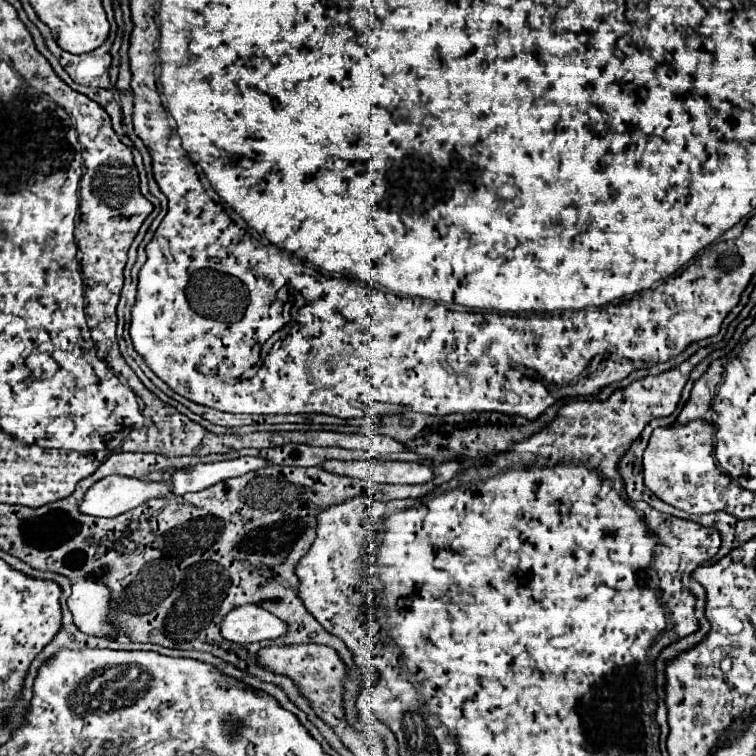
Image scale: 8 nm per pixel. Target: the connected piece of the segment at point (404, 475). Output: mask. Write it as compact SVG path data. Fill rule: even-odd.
M325 461L323 469L337 473L337 475L347 475L347 477L357 477L357 479L367 479L371 483L429 483L435 479L435 473L431 467L423 463L403 463L403 461Z

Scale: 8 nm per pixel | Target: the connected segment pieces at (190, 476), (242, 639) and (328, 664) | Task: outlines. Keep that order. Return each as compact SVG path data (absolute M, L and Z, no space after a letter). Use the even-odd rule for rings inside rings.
M239 457L239 459L231 459L231 461L205 463L205 465L177 469L173 479L171 479L173 481L173 493L185 495L185 493L203 491L203 489L207 489L219 481L225 481L231 477L241 477L245 473L263 469L267 465L269 465L269 461L263 457Z
M241 605L231 611L221 623L221 635L233 643L257 643L277 639L287 631L287 623L259 605Z
M285 645L285 647L265 647L259 651L257 659L263 667L283 673L291 677L303 695L313 703L315 713L329 725L333 731L341 737L341 715L343 715L343 681L347 671L341 671L341 665L345 665L339 657L339 653L325 645Z

